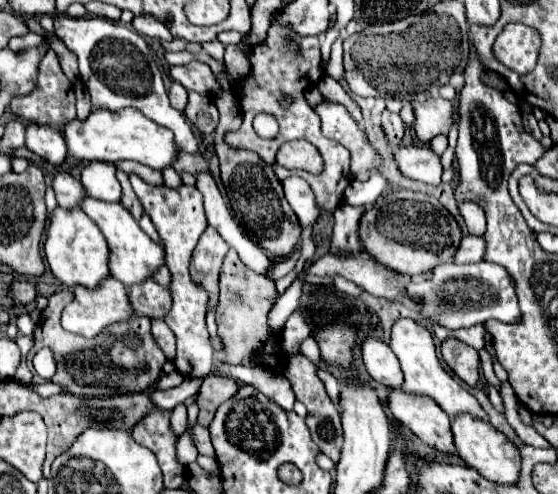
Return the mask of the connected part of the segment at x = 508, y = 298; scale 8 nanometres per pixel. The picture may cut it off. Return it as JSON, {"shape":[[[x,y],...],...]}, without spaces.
{"shape":[[[454,262],[438,264],[428,280],[410,282],[408,292],[412,302],[418,306],[422,318],[432,318],[436,324],[442,324],[448,330],[470,328],[474,324],[484,324],[490,318],[500,322],[512,322],[518,320],[520,314],[510,276],[506,276],[506,270],[502,266],[490,262],[464,266],[458,266]]]}

